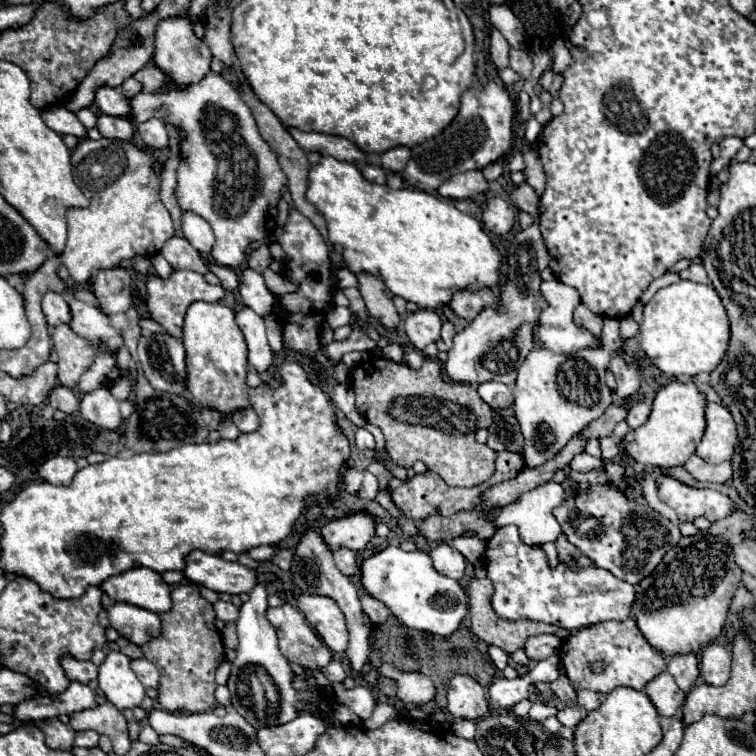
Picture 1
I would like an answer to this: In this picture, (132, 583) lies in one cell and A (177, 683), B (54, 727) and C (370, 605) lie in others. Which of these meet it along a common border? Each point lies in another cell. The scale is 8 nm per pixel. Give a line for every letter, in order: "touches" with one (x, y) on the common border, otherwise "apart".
A: touches (171, 602)
B: apart
C: apart

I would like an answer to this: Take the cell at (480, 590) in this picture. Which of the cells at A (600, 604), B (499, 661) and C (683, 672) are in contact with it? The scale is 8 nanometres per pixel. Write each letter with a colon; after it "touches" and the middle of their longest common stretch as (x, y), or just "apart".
A: touches (520, 619)
B: touches (500, 648)
C: apart

